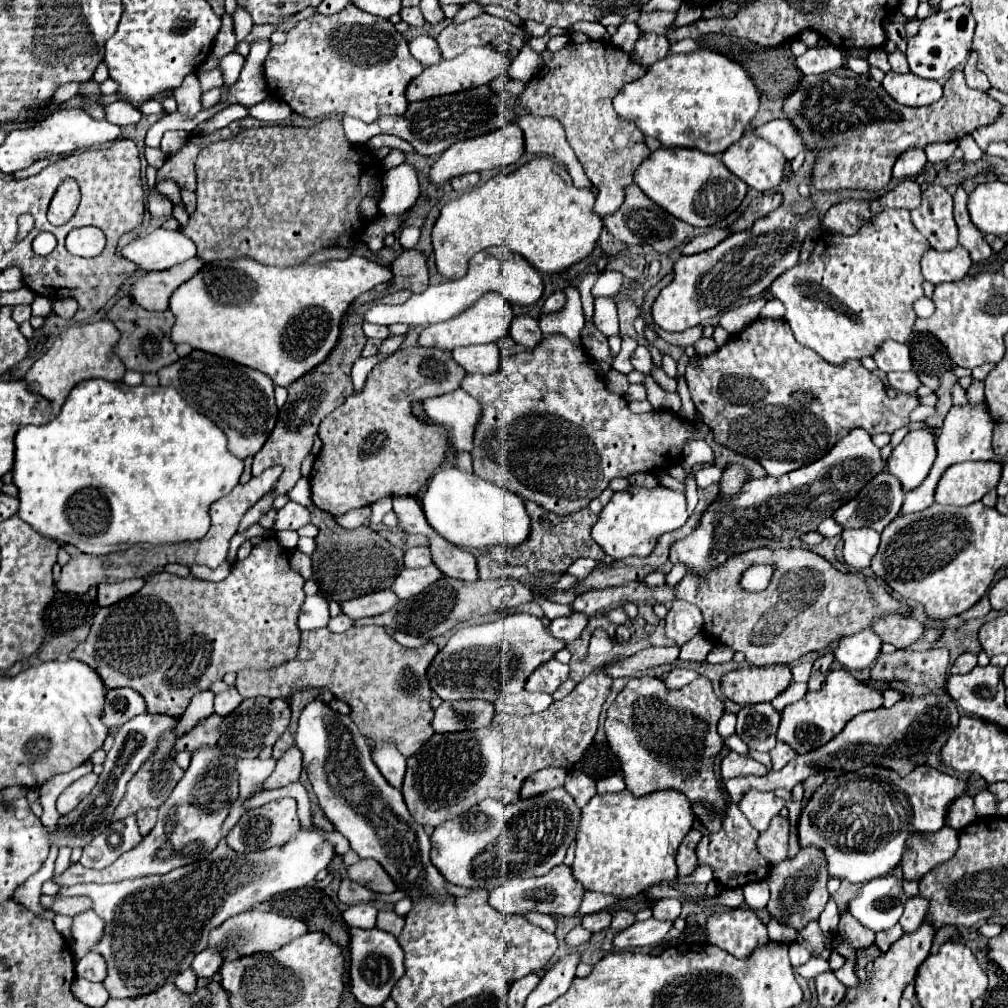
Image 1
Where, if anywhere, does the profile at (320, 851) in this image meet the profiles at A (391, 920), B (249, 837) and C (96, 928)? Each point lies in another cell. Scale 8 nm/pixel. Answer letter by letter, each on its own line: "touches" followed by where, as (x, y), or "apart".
A: apart
B: touches (257, 851)
C: touches (103, 928)

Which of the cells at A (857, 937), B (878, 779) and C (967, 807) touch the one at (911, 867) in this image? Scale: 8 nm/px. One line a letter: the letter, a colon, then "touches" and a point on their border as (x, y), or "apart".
A: apart
B: touches (916, 833)
C: touches (952, 827)

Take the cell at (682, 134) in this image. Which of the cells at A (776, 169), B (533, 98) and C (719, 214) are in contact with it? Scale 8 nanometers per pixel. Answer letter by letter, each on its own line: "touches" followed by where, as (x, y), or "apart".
A: touches (736, 141)
B: touches (617, 113)
C: touches (692, 148)

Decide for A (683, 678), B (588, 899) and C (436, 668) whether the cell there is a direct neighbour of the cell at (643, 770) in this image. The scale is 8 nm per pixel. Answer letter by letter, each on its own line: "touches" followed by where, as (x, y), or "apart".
A: touches (677, 688)
B: apart
C: apart

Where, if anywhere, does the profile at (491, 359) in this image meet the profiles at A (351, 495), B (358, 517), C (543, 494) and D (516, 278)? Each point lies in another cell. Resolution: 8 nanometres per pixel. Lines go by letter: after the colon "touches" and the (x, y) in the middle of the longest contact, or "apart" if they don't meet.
A: touches (457, 362)
B: apart
C: touches (486, 373)
D: apart

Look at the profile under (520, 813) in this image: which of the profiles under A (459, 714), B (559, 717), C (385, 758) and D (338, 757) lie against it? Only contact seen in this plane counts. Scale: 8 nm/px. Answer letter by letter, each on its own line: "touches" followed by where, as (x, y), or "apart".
A: apart
B: touches (476, 805)
C: apart
D: touches (432, 863)

